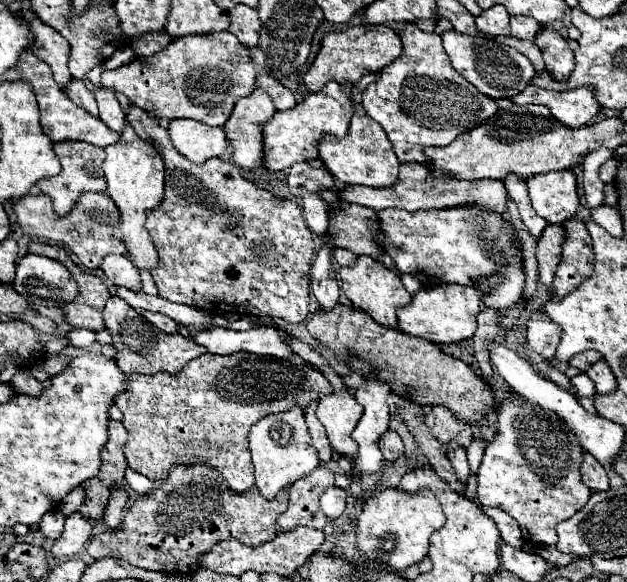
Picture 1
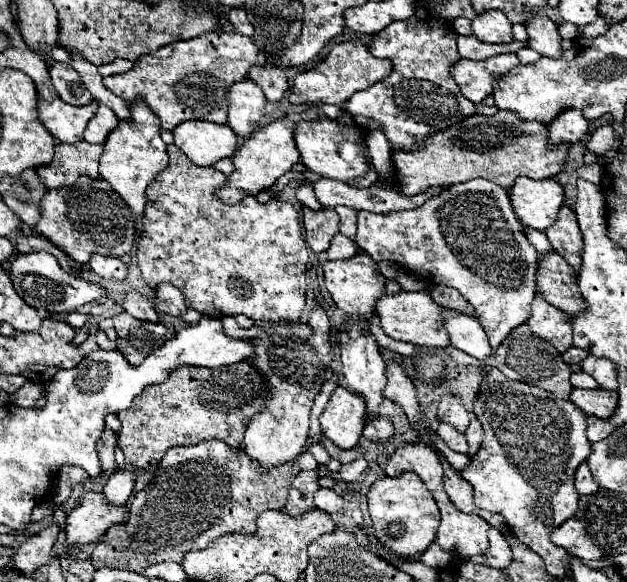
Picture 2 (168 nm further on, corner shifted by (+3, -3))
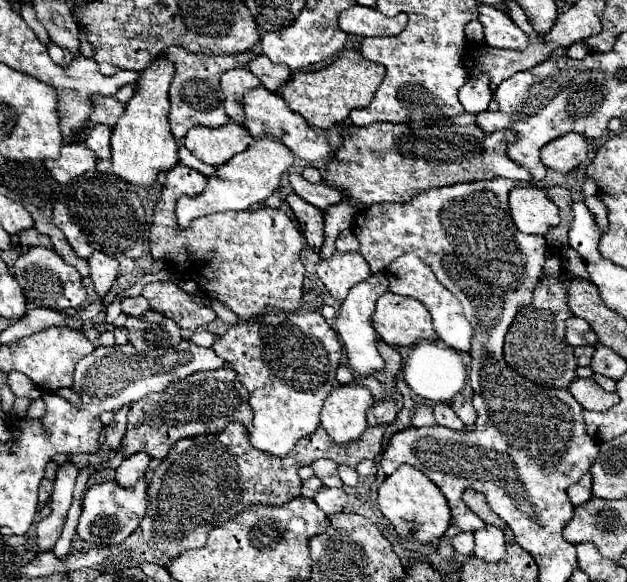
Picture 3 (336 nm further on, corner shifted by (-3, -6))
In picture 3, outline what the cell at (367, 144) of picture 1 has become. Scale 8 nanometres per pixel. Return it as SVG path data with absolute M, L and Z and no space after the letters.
M263 84L245 94L243 110L245 110L243 126L249 130L249 134L253 138L273 136L275 140L283 142L291 152L295 152L299 158L303 158L309 164L331 160L331 146L329 146L327 138L323 136L323 132L313 126L307 126L305 120L297 112L291 112L291 108L287 108L287 102L277 92L267 92L267 88L263 88Z

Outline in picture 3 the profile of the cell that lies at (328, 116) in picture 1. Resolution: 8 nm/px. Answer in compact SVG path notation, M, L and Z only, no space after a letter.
M261 138L251 144L245 152L235 154L227 164L215 168L215 174L209 176L207 188L199 196L181 196L175 206L175 216L179 228L189 228L191 222L199 216L209 216L225 210L247 210L257 202L265 202L279 186L281 176L291 168L293 152L273 138Z

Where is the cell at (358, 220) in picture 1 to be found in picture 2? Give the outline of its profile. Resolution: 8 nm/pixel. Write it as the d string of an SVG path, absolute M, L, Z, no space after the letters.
M327 207L321 211L309 211L303 209L303 225L305 225L305 241L307 245L319 253L327 251L331 245L331 239L337 235L339 229L339 217L335 209Z

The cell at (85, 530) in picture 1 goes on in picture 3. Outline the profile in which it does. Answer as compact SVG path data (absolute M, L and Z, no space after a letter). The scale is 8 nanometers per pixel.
M147 478L137 480L135 486L123 488L115 480L103 482L103 484L93 484L83 498L83 512L79 518L77 534L81 540L95 544L95 546L113 546L121 544L127 536L135 532L135 528L141 524L141 520L147 514Z

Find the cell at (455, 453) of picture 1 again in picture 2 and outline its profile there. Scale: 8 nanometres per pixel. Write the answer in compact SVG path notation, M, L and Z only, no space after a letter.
M439 423L439 427L437 427L437 435L449 445L449 449L459 451L459 453L465 453L465 451L467 451L465 435L459 433L459 431L455 431L451 425L447 425L447 423Z

